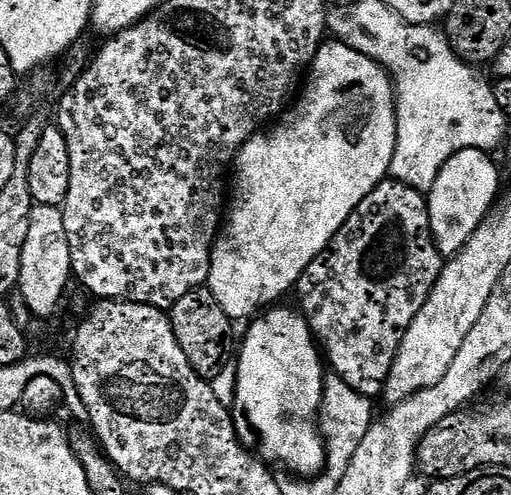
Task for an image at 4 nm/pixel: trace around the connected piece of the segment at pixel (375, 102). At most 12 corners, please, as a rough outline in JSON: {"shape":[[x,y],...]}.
{"shape":[[325,41],[242,145],[207,290],[251,320],[389,178],[396,89]]}

